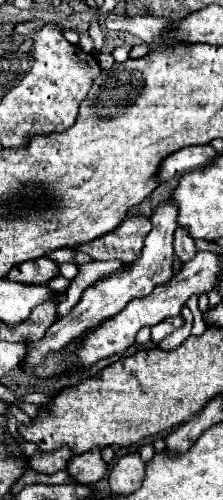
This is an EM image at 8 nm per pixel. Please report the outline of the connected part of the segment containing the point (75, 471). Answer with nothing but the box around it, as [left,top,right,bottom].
[67,448,107,484]

